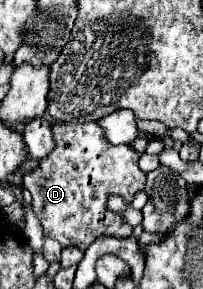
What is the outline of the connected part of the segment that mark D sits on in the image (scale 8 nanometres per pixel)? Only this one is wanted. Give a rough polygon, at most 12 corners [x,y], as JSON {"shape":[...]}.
{"shape":[[99,122],[55,124],[23,174],[47,238],[131,238],[105,208],[143,190],[139,152]]}

